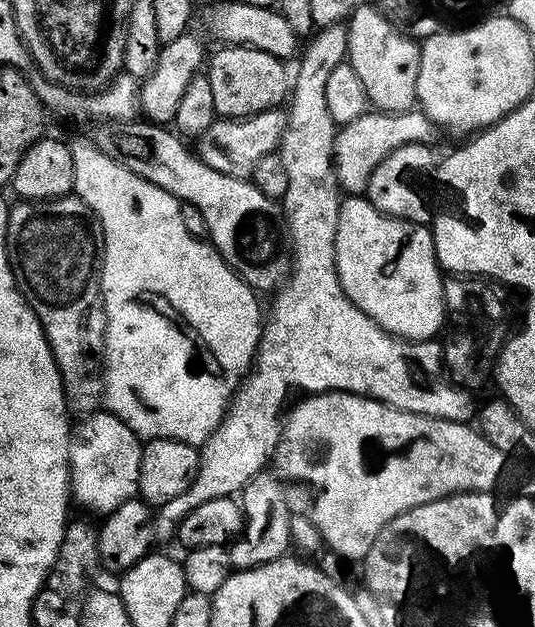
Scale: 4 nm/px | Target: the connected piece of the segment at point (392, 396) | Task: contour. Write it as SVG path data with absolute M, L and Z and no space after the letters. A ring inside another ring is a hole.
M342 24L331 25L322 27L319 31L316 31L312 38L309 46L305 52L302 51L300 57L300 64L297 70L297 74L293 76L293 83L291 86L291 95L289 98L289 106L291 102L291 108L287 110L287 128L283 133L283 138L280 142L279 157L281 156L281 162L285 170L285 176L287 178L287 184L285 186L285 194L281 197L281 212L285 221L285 228L289 230L289 244L291 247L293 269L289 275L289 281L274 295L275 303L271 306L271 314L266 315L265 325L263 327L263 334L259 338L259 349L254 361L253 369L248 373L244 383L239 387L223 422L215 431L213 431L207 441L202 443L201 449L199 450L199 470L195 474L195 481L191 483L191 487L187 489L181 496L177 496L173 500L169 500L165 505L158 507L155 516L155 533L160 539L167 538L176 533L179 525L182 524L183 518L187 514L193 512L193 508L197 508L199 504L205 504L205 500L213 500L214 498L230 498L238 495L245 487L251 483L256 476L264 473L267 461L272 461L273 455L279 449L279 439L283 436L283 427L285 425L285 411L288 409L287 401L290 400L294 394L297 396L310 396L313 394L328 394L331 390L342 390L345 394L361 394L365 398L373 398L376 402L384 402L386 406L392 406L398 410L404 410L405 412L413 412L414 414L424 414L430 418L447 418L451 422L462 422L464 420L471 420L476 417L477 406L475 410L475 402L471 398L451 398L451 394L447 390L442 390L435 382L426 382L423 379L423 374L419 370L415 370L415 366L411 363L409 355L403 351L404 343L400 339L396 338L394 334L389 334L387 331L380 328L377 324L377 320L373 320L369 316L365 316L365 312L361 312L361 308L357 308L357 304L353 304L353 300L349 300L349 296L345 292L345 288L341 288L341 280L339 279L339 273L337 272L337 260L336 260L336 234L337 234L337 220L340 219L340 208L342 206L341 199L341 187L338 183L338 171L335 169L334 162L334 150L335 140L338 137L338 127L335 125L332 116L329 115L329 108L326 107L325 101L325 87L326 81L329 80L329 75L333 72L334 68L337 68L337 64L346 61L347 58L347 29Z

